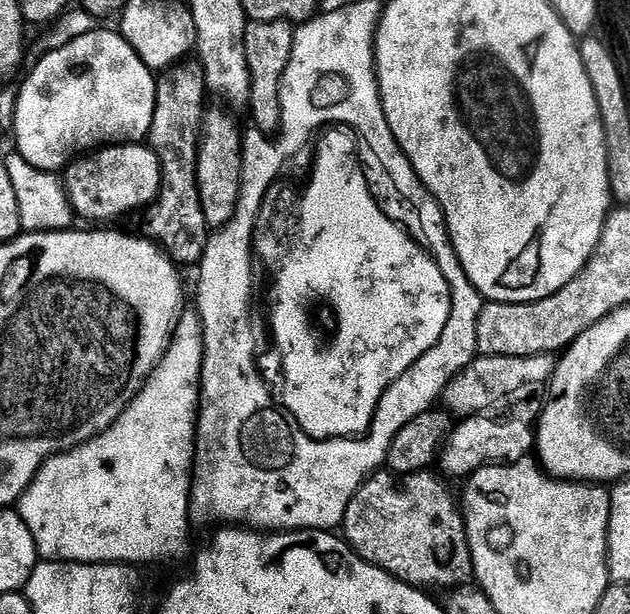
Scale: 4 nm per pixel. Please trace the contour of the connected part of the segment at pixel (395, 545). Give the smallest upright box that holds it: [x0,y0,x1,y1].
[340,472,472,587]

